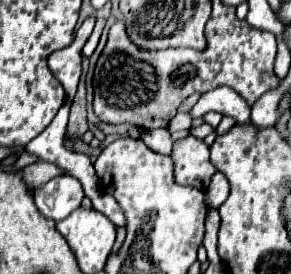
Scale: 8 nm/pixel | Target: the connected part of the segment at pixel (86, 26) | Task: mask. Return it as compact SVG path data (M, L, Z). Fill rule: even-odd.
M94 17L86 19L80 25L80 29L76 31L74 41L68 47L52 53L48 57L50 71L58 77L58 81L66 89L66 99L70 101L74 99L77 92L80 71L82 71L82 47L94 29L94 21L96 21Z

